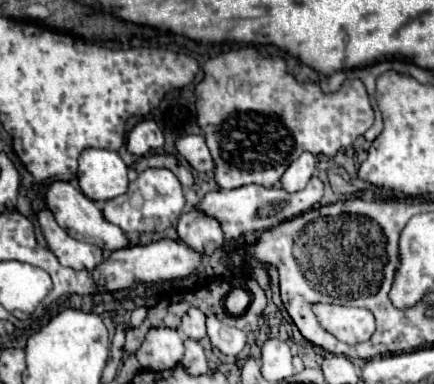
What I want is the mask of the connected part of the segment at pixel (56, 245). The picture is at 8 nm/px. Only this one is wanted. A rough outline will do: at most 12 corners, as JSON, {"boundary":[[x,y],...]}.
{"boundary":[[48,209],[38,225],[64,267],[92,271],[102,261],[96,245],[72,239]]}

